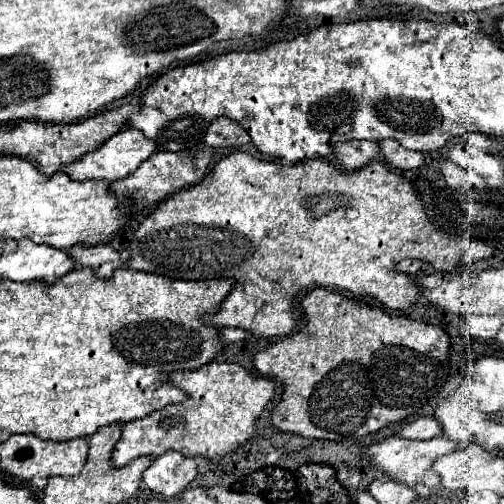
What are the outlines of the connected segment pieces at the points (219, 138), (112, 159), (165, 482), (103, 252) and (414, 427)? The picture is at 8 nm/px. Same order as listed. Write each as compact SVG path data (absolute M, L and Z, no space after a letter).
M220 116L210 124L210 128L208 128L206 136L204 136L204 142L206 142L208 148L224 148L224 146L248 144L250 136L242 128L242 124L230 120L226 116Z
M126 128L126 130L120 130L120 134L112 136L104 146L100 146L100 150L94 150L92 154L86 154L84 158L76 160L74 164L64 166L62 170L72 174L72 178L76 178L76 180L110 180L110 182L114 182L118 178L128 176L144 160L148 160L154 152L156 152L156 142L154 140L148 140L136 128Z
M168 452L158 456L144 472L144 484L166 498L178 496L196 476L194 458L186 458L180 452Z
M76 244L76 246L68 248L68 254L72 254L72 258L76 258L78 266L88 266L104 278L112 276L114 270L128 264L128 260L124 260L122 254L118 250L114 250L112 246L108 246L108 244L102 244L102 246Z
M418 418L416 422L406 424L400 436L408 440L430 440L430 438L442 436L442 426L436 418Z

